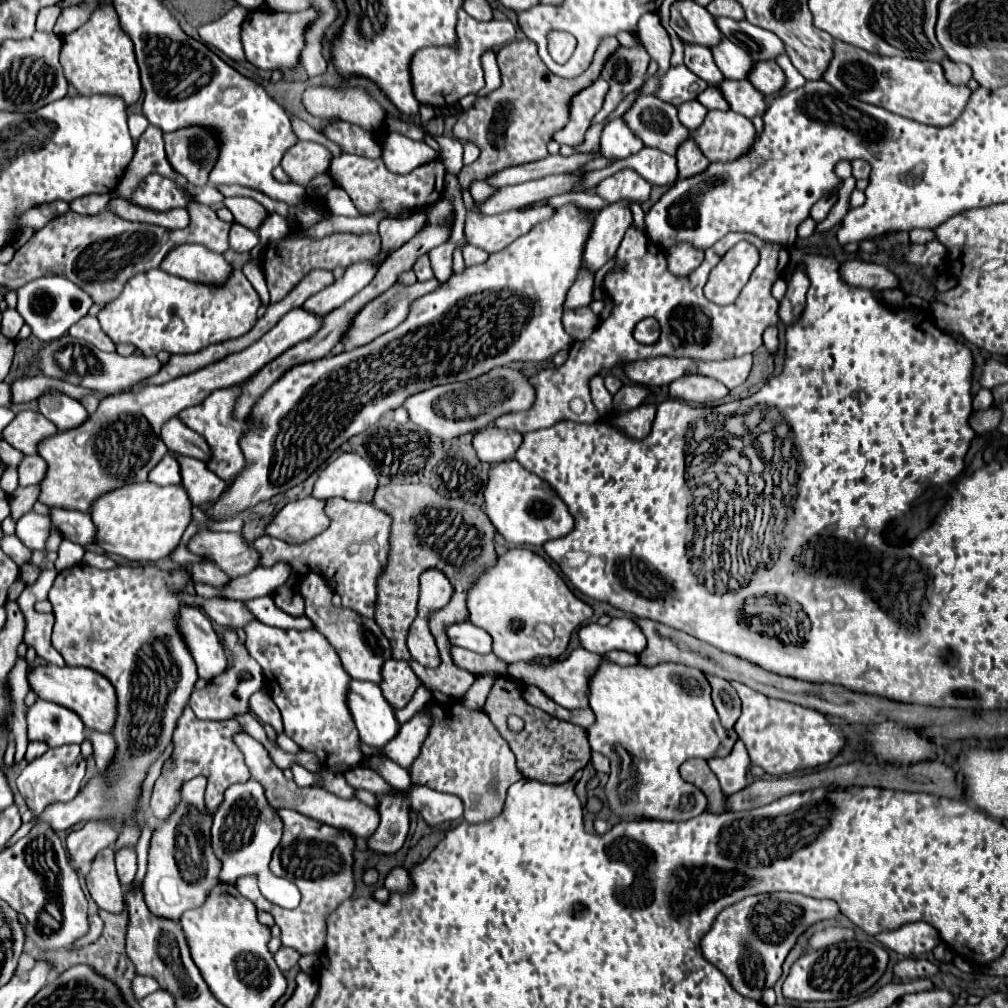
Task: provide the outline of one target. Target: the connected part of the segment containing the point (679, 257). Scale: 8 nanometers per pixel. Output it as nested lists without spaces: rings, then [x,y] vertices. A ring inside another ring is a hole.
[[[680,243],[680,245],[672,247],[672,249],[667,249],[667,255],[668,269],[676,277],[690,275],[704,261],[704,251],[692,247],[690,243]]]

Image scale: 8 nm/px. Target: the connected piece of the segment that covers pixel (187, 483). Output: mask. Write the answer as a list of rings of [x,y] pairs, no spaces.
[[[176,455],[176,459],[180,459],[182,487],[186,489],[190,501],[196,507],[204,507],[204,505],[216,503],[220,499],[220,495],[226,491],[228,483],[218,479],[218,475],[212,473],[206,467],[206,463],[200,463],[198,459],[180,457],[180,455]]]

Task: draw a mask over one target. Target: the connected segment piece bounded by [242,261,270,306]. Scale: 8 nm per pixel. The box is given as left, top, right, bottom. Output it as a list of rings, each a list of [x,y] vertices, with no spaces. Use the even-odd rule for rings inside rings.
[[[253,261],[247,262],[244,265],[242,272],[250,281],[254,289],[256,289],[262,304],[265,306],[269,305],[270,295],[266,284],[266,280],[263,272],[259,269],[256,263],[254,263]]]

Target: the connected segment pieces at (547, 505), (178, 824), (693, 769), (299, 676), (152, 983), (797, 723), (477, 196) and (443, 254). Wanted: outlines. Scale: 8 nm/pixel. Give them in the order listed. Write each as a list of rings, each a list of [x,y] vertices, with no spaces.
[[[516,459],[492,467],[484,495],[486,515],[496,531],[512,545],[544,545],[546,541],[566,537],[574,527],[574,517],[560,495],[544,479],[526,471]]]
[[[194,777],[180,787],[180,801],[176,809],[162,821],[162,825],[152,833],[148,851],[148,873],[144,877],[142,889],[146,905],[152,913],[180,919],[188,909],[204,905],[212,887],[220,883],[220,859],[216,859],[210,839],[212,813],[208,813],[204,801],[206,779]]]
[[[690,759],[680,767],[680,773],[684,773],[684,779],[700,787],[708,797],[708,811],[722,813],[724,811],[724,793],[720,791],[718,779],[708,767],[704,759]]]
[[[260,621],[248,623],[246,649],[260,663],[272,701],[278,705],[286,735],[304,751],[318,755],[320,765],[346,773],[364,761],[362,741],[356,731],[346,697],[352,677],[344,671],[340,657],[328,639],[312,631],[276,629]]]
[[[136,975],[136,977],[134,977],[134,981],[132,981],[132,989],[134,989],[136,997],[138,997],[138,999],[142,999],[142,997],[146,997],[146,995],[150,995],[150,993],[158,991],[158,989],[160,989],[160,985],[158,985],[158,981],[156,981],[154,977]]]
[[[732,681],[732,687],[738,691],[744,705],[734,729],[748,749],[752,765],[762,767],[768,775],[786,775],[828,763],[842,749],[844,735],[840,727],[828,723],[822,713],[788,701],[770,699],[736,681]]]
[[[474,181],[472,187],[470,187],[470,193],[472,193],[472,197],[474,197],[474,201],[476,201],[478,205],[482,205],[484,199],[492,197],[492,193],[496,193],[496,191],[498,191],[496,187],[492,187],[492,185],[484,183],[484,181]]]
[[[442,243],[438,247],[434,247],[428,255],[430,255],[430,263],[432,263],[432,271],[436,275],[436,279],[440,279],[442,283],[446,279],[450,279],[452,271],[452,253],[454,253],[456,245],[454,243]]]

